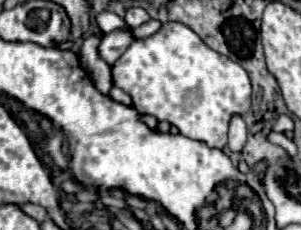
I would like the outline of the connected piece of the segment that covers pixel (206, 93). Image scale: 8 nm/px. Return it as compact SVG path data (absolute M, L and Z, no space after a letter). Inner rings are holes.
M164 23L160 31L146 39L134 39L132 45L124 51L124 55L112 65L112 79L114 85L124 89L138 113L146 113L156 117L158 121L168 121L170 125L178 127L178 131L190 139L204 141L208 147L224 149L228 143L228 125L234 115L246 115L250 109L250 77L236 61L220 55L218 51L210 49L190 27L184 23Z

